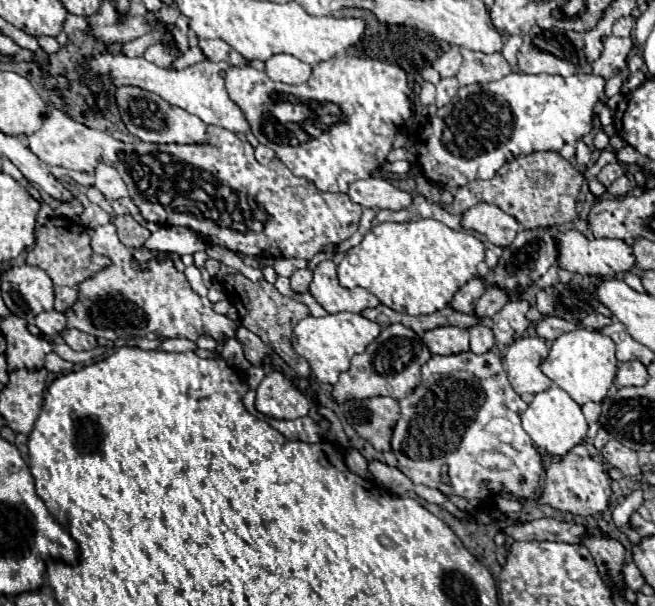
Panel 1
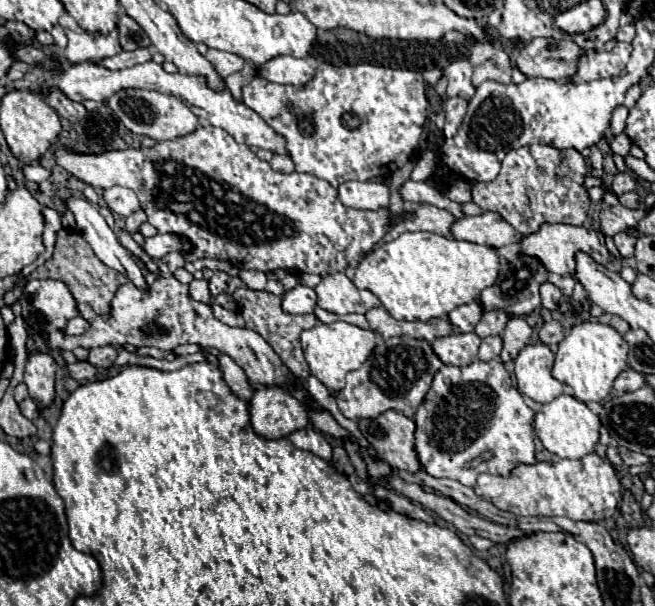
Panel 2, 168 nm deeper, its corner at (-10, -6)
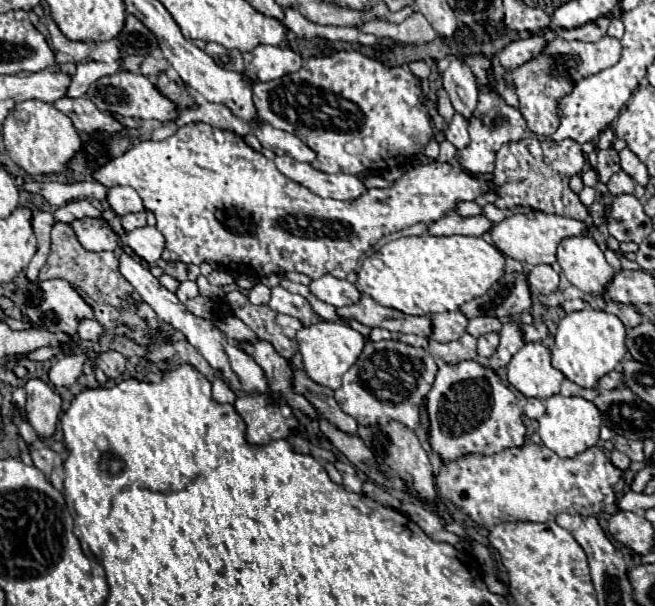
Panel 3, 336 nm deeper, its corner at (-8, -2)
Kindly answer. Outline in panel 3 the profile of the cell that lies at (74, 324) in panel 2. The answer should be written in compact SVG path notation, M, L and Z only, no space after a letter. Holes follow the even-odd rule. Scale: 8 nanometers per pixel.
M81 320L77 328L79 340L97 340L103 334L103 326L97 320Z

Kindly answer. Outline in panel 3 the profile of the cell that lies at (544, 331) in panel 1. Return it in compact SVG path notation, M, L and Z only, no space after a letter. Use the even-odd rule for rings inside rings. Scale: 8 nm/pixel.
M543 322L539 324L529 324L529 326L523 326L523 336L527 342L541 342L549 336L549 330Z

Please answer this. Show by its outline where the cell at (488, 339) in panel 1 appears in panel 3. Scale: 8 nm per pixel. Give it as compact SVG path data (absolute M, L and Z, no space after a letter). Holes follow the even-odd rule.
M483 334L479 338L479 346L477 346L477 354L483 356L483 358L489 358L499 346L499 334Z

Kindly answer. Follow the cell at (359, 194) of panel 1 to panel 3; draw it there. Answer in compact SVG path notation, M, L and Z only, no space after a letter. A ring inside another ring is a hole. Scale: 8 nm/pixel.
M277 156L275 164L281 174L307 186L321 198L355 200L367 192L363 180L353 174L321 174L319 170L313 170L309 164L301 164L289 156Z

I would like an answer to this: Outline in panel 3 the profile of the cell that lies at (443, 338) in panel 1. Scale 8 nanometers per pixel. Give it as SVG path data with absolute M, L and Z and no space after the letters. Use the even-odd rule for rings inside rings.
M463 334L459 340L453 342L435 342L429 340L429 352L433 358L441 358L443 362L457 364L463 360L477 360L477 338L471 334Z

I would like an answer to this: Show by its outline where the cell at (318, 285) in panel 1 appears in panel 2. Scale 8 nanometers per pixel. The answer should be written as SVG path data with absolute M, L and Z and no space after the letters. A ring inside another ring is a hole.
M329 274L317 286L317 306L333 314L365 314L379 306L379 298L369 290L359 290L345 274Z

